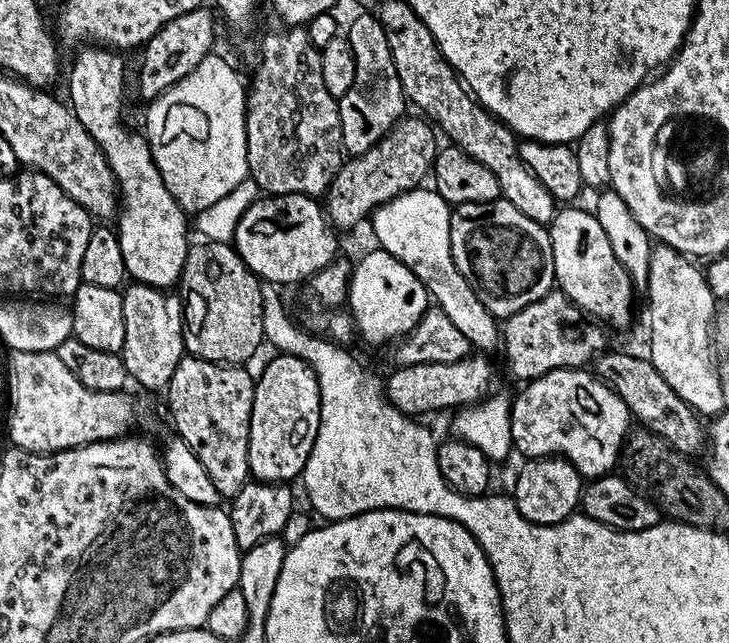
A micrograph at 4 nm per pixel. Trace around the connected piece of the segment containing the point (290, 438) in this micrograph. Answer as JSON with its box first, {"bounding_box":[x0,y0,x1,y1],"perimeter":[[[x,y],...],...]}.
{"bounding_box":[248,354,320,484],"perimeter":[[[287,354],[273,355],[273,360],[264,368],[264,373],[256,380],[254,390],[254,402],[250,414],[250,446],[248,447],[248,471],[251,479],[262,480],[265,484],[282,484],[292,482],[292,479],[299,477],[306,466],[306,458],[310,458],[310,450],[314,446],[314,438],[318,438],[318,426],[320,425],[320,391],[318,390],[318,378],[314,369],[309,368],[301,356],[290,356]]]}

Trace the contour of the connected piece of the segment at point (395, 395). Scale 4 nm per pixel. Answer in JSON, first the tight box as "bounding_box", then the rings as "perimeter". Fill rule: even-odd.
{"bounding_box":[386,354,492,418],"perimeter":[[[469,354],[456,364],[430,362],[405,368],[397,367],[396,373],[386,380],[386,395],[389,404],[399,412],[420,418],[423,412],[440,412],[443,408],[459,409],[477,403],[489,395],[492,384],[492,368],[483,360],[483,355]]]}

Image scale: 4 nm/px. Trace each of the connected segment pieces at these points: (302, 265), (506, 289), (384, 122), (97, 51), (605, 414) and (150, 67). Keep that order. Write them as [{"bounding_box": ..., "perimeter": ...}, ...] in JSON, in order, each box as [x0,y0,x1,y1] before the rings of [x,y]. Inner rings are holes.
[{"bounding_box":[234,193,337,284],"perimeter":[[[292,193],[289,196],[273,196],[256,199],[241,214],[234,237],[234,247],[248,269],[261,281],[272,284],[296,284],[299,280],[308,282],[316,272],[336,259],[337,233],[330,227],[330,221],[319,199]]]},{"bounding_box":[450,200,556,318],"perimeter":[[[491,200],[485,204],[458,204],[452,208],[450,250],[454,266],[470,282],[474,294],[497,318],[507,318],[538,302],[556,284],[554,254],[548,229],[530,222],[510,202]]]},{"bounding_box":[338,14,406,158],"perimeter":[[[360,14],[346,29],[346,35],[354,50],[356,73],[354,86],[350,86],[350,90],[339,97],[338,103],[344,152],[355,158],[364,155],[366,150],[370,150],[382,137],[388,135],[392,125],[405,115],[406,97],[402,82],[398,82],[398,70],[394,70],[394,58],[390,58],[390,46],[386,46],[386,34],[379,19],[372,14]]]},{"bounding_box":[67,46,190,289],"perimeter":[[[88,46],[85,49],[72,64],[67,99],[78,122],[86,126],[86,134],[98,142],[110,170],[116,176],[118,219],[114,231],[122,246],[126,273],[137,284],[171,289],[180,283],[190,247],[189,217],[174,194],[166,190],[166,182],[162,182],[162,174],[154,162],[147,139],[124,125],[124,60],[120,57],[123,55],[103,46]]]},{"bounding_box":[512,368,630,478],"perimeter":[[[556,368],[538,380],[529,380],[520,393],[515,393],[512,401],[512,447],[524,458],[560,456],[569,460],[579,470],[581,477],[595,478],[609,475],[621,463],[624,441],[629,438],[630,413],[628,404],[622,402],[614,390],[610,390],[591,371],[578,368]]]},{"bounding_box":[136,6,216,102],"perimeter":[[[201,6],[166,22],[166,26],[162,26],[162,30],[158,30],[158,34],[154,34],[148,39],[148,43],[143,45],[144,57],[140,60],[140,73],[136,76],[136,88],[140,91],[144,102],[157,100],[167,88],[172,88],[179,80],[186,78],[186,74],[195,70],[213,51],[212,43],[216,40],[216,24],[212,21],[213,9],[209,8]]]}]

